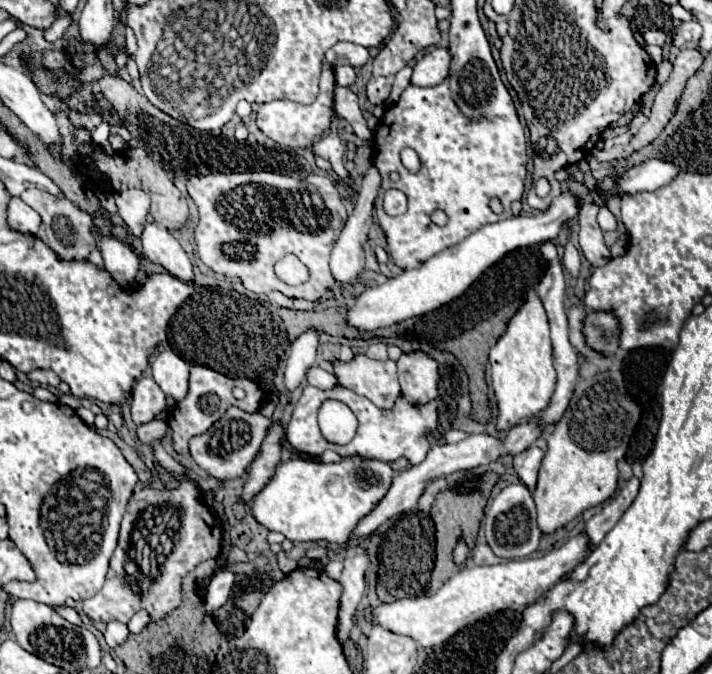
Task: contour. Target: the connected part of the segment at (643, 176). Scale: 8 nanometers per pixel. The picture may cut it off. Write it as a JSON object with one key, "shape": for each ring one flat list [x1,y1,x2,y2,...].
{"shape":[[650,159,642,165,630,167,628,171,624,171,620,177,612,175,612,177,604,177,598,185,596,191,602,189,612,189,612,183,616,181,620,195,634,195,638,191,654,191,658,187,664,187,666,183,670,183,674,177,678,175,678,167,674,167,672,163,666,161,658,161,658,159]]}

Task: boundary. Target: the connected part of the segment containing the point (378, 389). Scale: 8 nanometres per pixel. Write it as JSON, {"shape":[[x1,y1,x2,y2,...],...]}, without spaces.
{"shape":[[356,355,350,363,334,361,334,371,342,387,368,397,378,409,392,409,400,397,394,361,374,361,366,355]]}

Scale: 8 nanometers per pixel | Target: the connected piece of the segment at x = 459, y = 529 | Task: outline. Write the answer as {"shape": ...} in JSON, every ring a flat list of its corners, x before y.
{"shape":[[488,471,480,477,478,491,474,491,470,495,458,495,452,489,448,489,436,497,434,507,432,507,432,519,436,525,436,569,432,571,432,585,428,589,428,595,436,593,436,589,440,589,440,585,444,585,444,581,448,581,450,575,464,569,464,565,456,565,452,561,452,549,456,547,456,541,460,541,460,539,464,539,468,543,468,547,474,549,474,541,478,537,478,527,480,527,480,521,484,517,486,499,488,499,490,489,496,485,496,481,498,481,498,475]]}

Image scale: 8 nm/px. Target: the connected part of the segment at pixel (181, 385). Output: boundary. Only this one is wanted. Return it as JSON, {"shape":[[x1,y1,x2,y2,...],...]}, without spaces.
{"shape":[[166,349,152,359,154,381,174,401,182,401,188,393,188,363,174,351]]}

